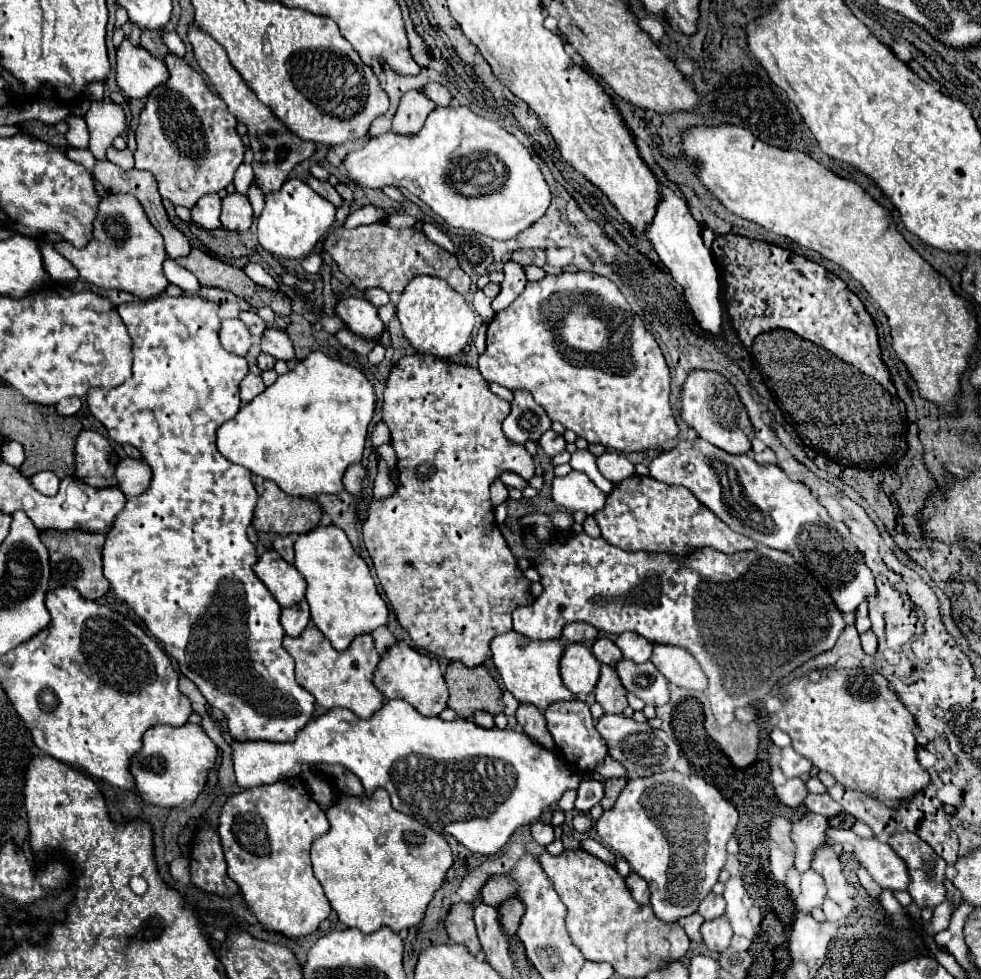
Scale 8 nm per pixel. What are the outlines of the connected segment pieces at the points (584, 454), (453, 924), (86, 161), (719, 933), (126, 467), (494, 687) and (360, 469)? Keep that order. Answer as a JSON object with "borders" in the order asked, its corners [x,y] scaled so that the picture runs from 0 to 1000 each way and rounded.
{"borders":[[[[587,460],[587,462],[583,464],[581,476],[583,476],[585,480],[591,480],[591,482],[599,484],[601,490],[603,490],[606,494],[610,494],[610,498],[612,498],[614,503],[618,503],[618,505],[622,505],[622,503],[626,501],[626,496],[628,496],[628,494],[624,494],[622,490],[618,490],[618,488],[610,482],[608,468],[601,464],[601,460]]],[[[479,921],[463,923],[459,927],[453,944],[455,944],[455,952],[457,952],[461,962],[475,966],[481,977],[487,977],[489,962],[487,962],[487,956],[485,956],[483,940],[481,940],[481,927],[483,925]]],[[[69,151],[67,153],[67,159],[71,161],[71,163],[75,163],[77,168],[84,168],[88,174],[94,174],[96,172],[96,159],[94,159],[94,155],[92,153],[80,153],[80,151]]],[[[732,936],[728,940],[722,940],[716,944],[716,956],[718,964],[726,972],[736,972],[744,966],[746,960],[746,946],[740,936]]],[[[126,468],[118,474],[118,490],[122,501],[128,505],[128,509],[137,509],[145,505],[155,490],[155,480],[149,476],[147,470],[137,470],[137,468]]],[[[459,676],[455,684],[455,701],[459,707],[457,723],[461,723],[467,733],[477,735],[485,725],[504,731],[514,727],[512,705],[493,680],[477,682],[471,676]]],[[[365,472],[365,474],[359,474],[353,482],[351,482],[351,498],[357,503],[357,505],[365,505],[367,503],[367,496],[369,496],[369,490],[373,486],[373,478]]]]}

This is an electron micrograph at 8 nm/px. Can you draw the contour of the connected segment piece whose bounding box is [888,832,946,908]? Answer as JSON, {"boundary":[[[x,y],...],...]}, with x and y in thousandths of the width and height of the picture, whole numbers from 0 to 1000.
{"boundary":[[[911,852],[905,862],[924,880],[928,893],[926,913],[930,915],[932,923],[938,927],[952,927],[960,923],[964,919],[964,880],[956,876],[956,872],[952,872],[952,868],[948,868],[948,864],[934,852]]]}

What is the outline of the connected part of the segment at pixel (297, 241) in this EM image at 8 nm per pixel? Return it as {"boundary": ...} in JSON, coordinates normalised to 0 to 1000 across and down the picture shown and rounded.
{"boundary":[[[292,184],[285,194],[271,200],[269,215],[261,225],[263,247],[283,264],[310,264],[340,229],[340,219],[340,208],[324,200],[310,184]]]}

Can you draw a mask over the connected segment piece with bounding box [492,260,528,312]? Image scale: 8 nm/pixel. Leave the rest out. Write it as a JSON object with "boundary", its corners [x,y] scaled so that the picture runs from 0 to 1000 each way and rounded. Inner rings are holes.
{"boundary":[[[518,266],[518,268],[514,270],[512,296],[510,296],[510,300],[502,306],[502,317],[504,317],[504,319],[510,319],[510,317],[518,315],[518,313],[532,300],[536,288],[538,288],[538,284],[536,284],[534,272]]]}

